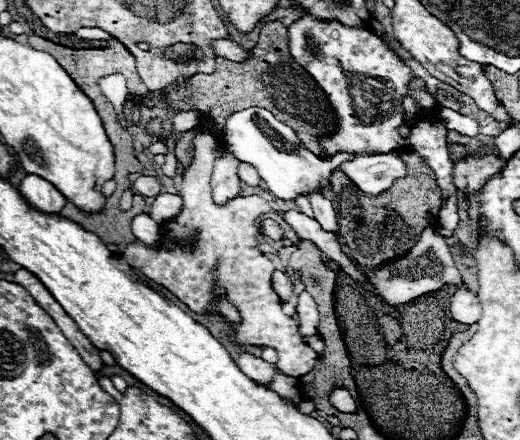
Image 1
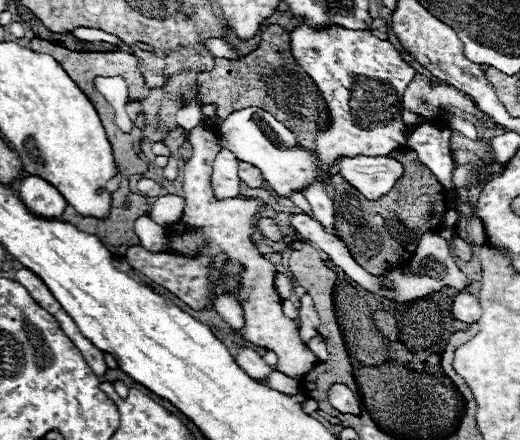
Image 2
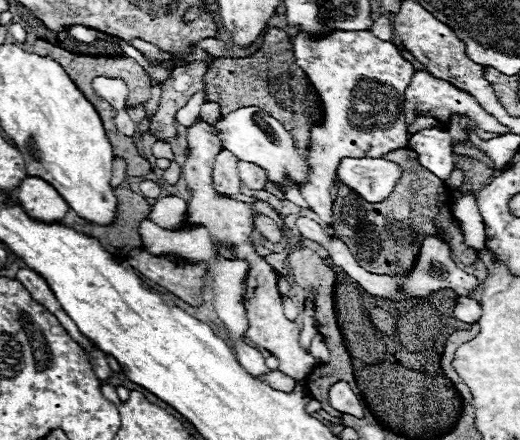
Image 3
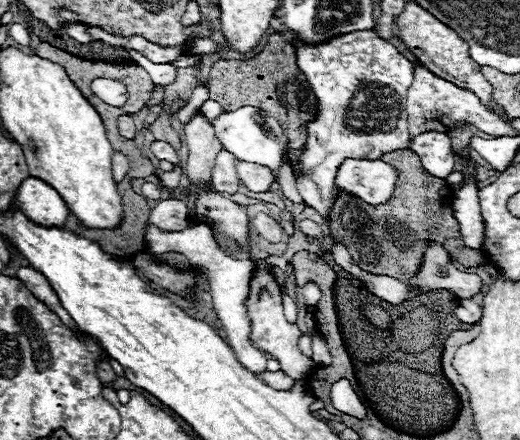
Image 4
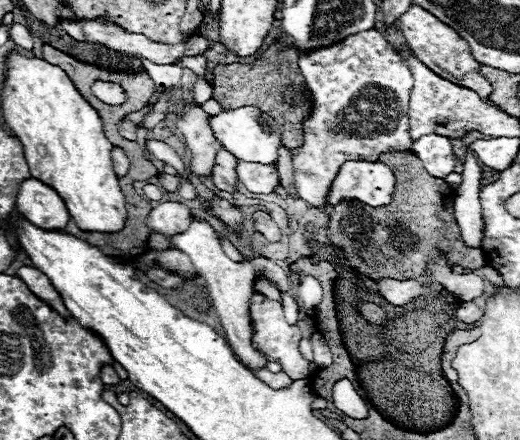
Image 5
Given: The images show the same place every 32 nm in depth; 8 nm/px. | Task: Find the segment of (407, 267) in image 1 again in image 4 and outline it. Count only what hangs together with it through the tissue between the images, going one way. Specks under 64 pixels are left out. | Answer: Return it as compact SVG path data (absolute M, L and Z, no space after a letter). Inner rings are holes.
M432 244L426 250L424 266L416 278L410 278L422 292L446 288L456 292L458 298L474 298L482 290L482 278L476 274L466 274L456 270L456 264L450 262L448 252L440 244Z

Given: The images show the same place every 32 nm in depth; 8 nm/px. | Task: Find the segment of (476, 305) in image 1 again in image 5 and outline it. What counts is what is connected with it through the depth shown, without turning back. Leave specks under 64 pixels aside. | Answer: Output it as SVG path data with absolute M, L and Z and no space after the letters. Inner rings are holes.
M462 302L460 308L456 310L456 316L464 324L474 324L474 322L478 322L482 318L482 310L474 302Z

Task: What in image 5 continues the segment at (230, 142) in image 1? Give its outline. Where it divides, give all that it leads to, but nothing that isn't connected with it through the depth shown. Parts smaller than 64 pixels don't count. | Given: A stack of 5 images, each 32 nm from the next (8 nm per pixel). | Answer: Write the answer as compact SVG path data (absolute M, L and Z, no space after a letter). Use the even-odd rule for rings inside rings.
M244 106L236 110L222 110L218 116L208 116L208 124L220 144L232 152L238 160L244 162L260 162L260 164L276 164L278 146L280 146L280 130L276 122L260 112L258 108Z

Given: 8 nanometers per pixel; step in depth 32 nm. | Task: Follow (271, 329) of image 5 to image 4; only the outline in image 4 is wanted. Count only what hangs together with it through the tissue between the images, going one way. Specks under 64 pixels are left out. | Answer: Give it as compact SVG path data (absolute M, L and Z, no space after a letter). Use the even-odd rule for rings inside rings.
M260 268L260 270L254 272L254 276L250 280L250 296L248 296L248 302L246 302L248 318L250 318L250 326L252 326L250 340L252 340L252 344L256 344L256 348L270 354L274 360L278 360L282 372L288 372L288 376L292 376L294 380L304 380L312 372L314 362L298 350L298 340L302 336L302 330L298 328L298 324L290 324L284 318L280 294L282 292L280 292L278 284L266 272L266 268Z

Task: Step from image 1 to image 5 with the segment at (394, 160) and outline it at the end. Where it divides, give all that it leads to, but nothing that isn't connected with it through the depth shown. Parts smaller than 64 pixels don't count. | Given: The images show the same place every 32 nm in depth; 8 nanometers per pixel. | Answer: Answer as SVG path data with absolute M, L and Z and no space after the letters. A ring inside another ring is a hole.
M348 160L340 166L330 192L328 206L336 206L342 200L360 200L372 208L386 206L394 194L394 174L382 162Z

